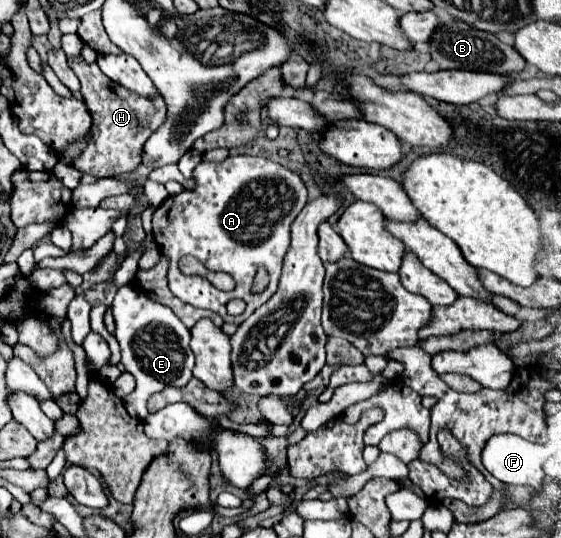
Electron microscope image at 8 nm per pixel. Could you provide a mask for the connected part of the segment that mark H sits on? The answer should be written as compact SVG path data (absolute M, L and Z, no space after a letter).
M82 57L68 59L68 65L82 83L80 93L86 99L86 107L94 119L88 145L72 165L78 171L90 173L94 177L112 177L136 171L136 167L142 163L142 147L146 139L164 121L164 101L160 97L148 99L130 89L124 89L122 85L108 79L96 63L86 63Z

